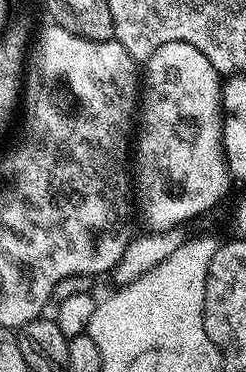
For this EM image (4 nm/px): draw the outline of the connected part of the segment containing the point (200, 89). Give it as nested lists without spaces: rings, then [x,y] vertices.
[[[170,41],[162,45],[162,49],[154,52],[142,67],[142,110],[138,115],[138,138],[134,143],[134,195],[138,200],[138,211],[144,214],[147,225],[154,231],[165,231],[171,227],[188,225],[196,216],[204,212],[211,212],[215,203],[228,191],[228,179],[230,172],[228,161],[224,158],[224,120],[220,105],[220,92],[222,90],[222,76],[219,71],[206,61],[206,53],[198,53],[194,45],[186,45],[182,41]]]

